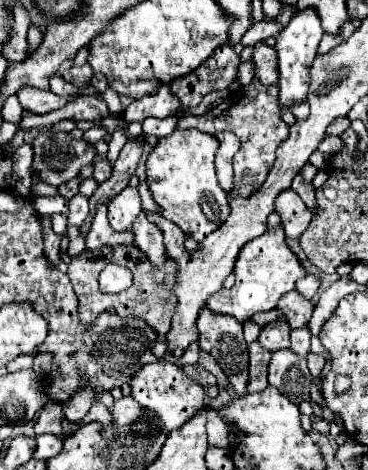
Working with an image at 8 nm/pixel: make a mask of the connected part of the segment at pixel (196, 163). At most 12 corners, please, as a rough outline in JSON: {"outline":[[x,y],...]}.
{"outline":[[162,137],[146,161],[158,213],[202,241],[230,215],[218,139]]}

